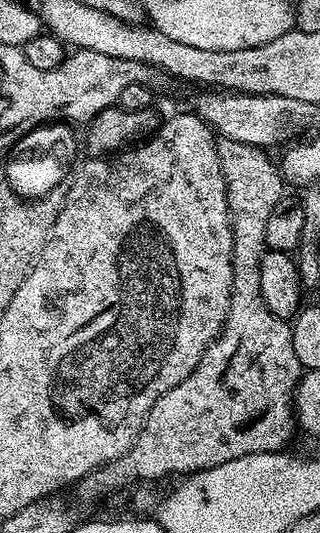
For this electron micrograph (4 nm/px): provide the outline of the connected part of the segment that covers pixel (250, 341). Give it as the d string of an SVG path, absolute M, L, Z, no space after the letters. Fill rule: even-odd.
M222 139L218 141L218 154L220 155L220 167L224 171L224 183L226 184L226 194L228 195L228 207L230 208L230 226L232 227L232 291L234 294L230 297L230 310L226 316L226 321L222 325L222 330L218 332L218 337L210 345L206 346L204 355L200 359L200 363L196 367L196 371L192 371L192 375L188 375L188 379L184 379L176 387L172 387L164 395L160 395L160 399L156 399L156 403L152 403L152 411L148 411L146 416L145 426L138 432L138 438L132 443L132 447L124 455L120 455L120 459L110 461L106 465L102 465L95 469L93 473L82 478L80 488L82 493L88 500L94 501L101 493L114 493L117 489L129 490L131 487L137 486L139 483L154 483L150 481L158 481L161 477L170 477L173 473L182 473L178 475L189 475L196 473L200 469L211 469L220 463L228 463L232 459L240 459L249 453L276 453L287 448L286 444L294 437L294 429L296 433L296 410L294 407L294 394L298 388L298 382L304 372L300 359L296 359L296 351L292 347L292 331L290 330L291 322L289 320L272 315L272 311L268 311L268 307L264 303L264 295L260 295L260 263L262 256L268 251L266 247L266 228L268 227L268 218L272 216L272 207L276 207L276 203L280 203L284 196L284 178L282 170L269 157L265 148L249 145L246 142L231 141Z

